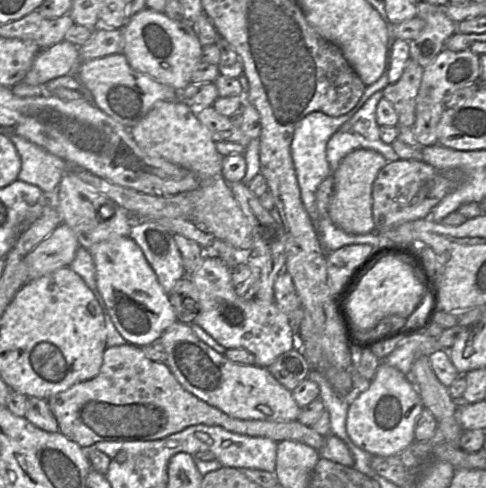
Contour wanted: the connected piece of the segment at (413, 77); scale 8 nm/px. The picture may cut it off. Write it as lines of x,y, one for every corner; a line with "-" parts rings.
413,59
405,65
400,79
383,89
383,97
393,106
400,125
413,127
416,117
417,95
420,89
424,68

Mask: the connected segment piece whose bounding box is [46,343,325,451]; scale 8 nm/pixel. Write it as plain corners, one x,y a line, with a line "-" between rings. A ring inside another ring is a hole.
128,343
107,347
105,349
99,373
94,378
76,383
67,390
59,392
46,400
58,422
59,431
85,450
95,448
95,444
101,441
158,440
197,424
221,426
237,434
265,437
276,442
282,440
297,441
317,451
320,450
325,443
323,436
297,420
273,422
264,420
242,420
230,417
187,391
172,375
165,363
152,361
145,355
140,347

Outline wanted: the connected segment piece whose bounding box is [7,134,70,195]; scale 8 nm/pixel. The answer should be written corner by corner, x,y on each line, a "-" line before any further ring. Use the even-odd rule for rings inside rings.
15,134
7,136
13,142
21,160
18,179
36,185
47,195
53,195
70,165
22,137

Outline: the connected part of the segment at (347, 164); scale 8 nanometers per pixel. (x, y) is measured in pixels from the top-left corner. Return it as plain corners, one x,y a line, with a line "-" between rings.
356,149
347,154
333,172
334,186
328,205
331,221
348,234
366,234
375,230
372,215
372,184
379,170
387,164
385,157
372,149

